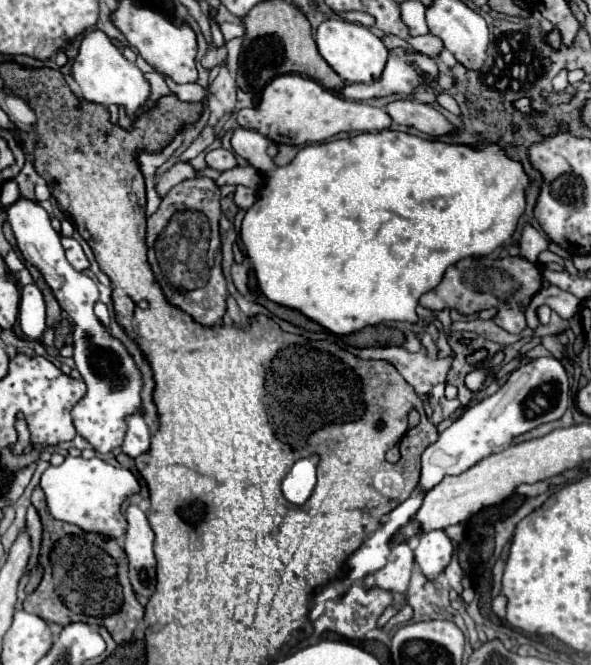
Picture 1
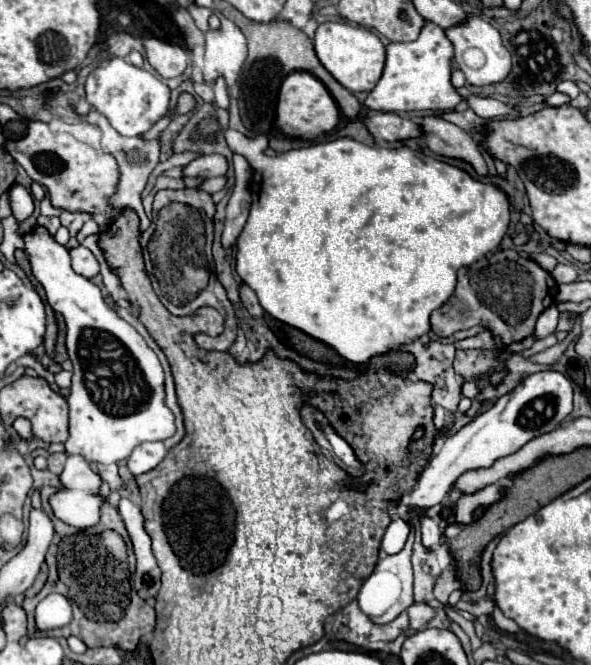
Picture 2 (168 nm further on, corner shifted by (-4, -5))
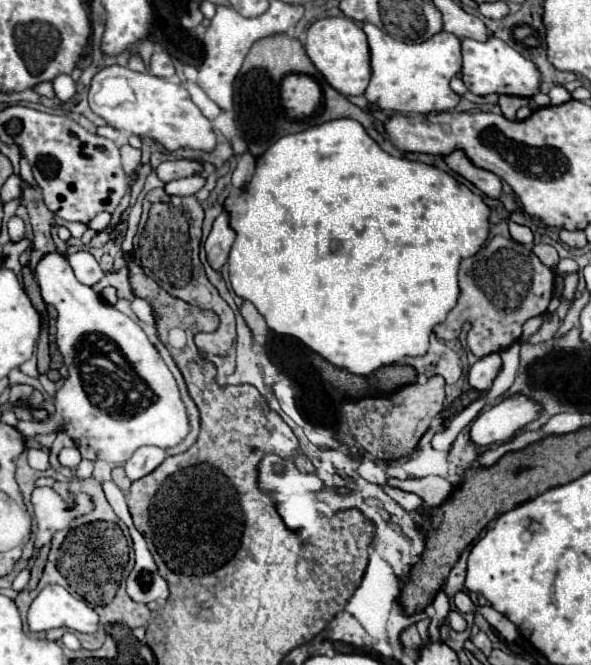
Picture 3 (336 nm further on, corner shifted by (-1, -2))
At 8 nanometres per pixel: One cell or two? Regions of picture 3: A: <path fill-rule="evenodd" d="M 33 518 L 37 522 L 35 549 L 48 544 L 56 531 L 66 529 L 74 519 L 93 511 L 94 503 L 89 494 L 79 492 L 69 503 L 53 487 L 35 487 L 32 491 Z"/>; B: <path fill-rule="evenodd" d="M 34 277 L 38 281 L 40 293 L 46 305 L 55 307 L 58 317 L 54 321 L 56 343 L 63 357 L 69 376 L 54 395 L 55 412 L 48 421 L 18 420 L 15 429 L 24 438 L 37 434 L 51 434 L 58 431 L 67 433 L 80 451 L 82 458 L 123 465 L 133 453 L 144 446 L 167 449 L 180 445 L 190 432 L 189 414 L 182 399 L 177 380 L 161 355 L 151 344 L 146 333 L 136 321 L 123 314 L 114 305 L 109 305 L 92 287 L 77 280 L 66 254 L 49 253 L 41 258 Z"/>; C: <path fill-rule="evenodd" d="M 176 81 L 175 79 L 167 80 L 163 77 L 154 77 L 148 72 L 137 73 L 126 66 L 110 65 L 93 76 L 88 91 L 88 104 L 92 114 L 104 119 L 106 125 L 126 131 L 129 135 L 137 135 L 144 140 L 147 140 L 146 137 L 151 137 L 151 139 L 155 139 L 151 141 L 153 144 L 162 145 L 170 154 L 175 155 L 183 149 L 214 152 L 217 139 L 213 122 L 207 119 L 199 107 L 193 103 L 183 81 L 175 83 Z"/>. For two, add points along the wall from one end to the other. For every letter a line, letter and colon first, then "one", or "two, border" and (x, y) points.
A: one
B: one
C: one

